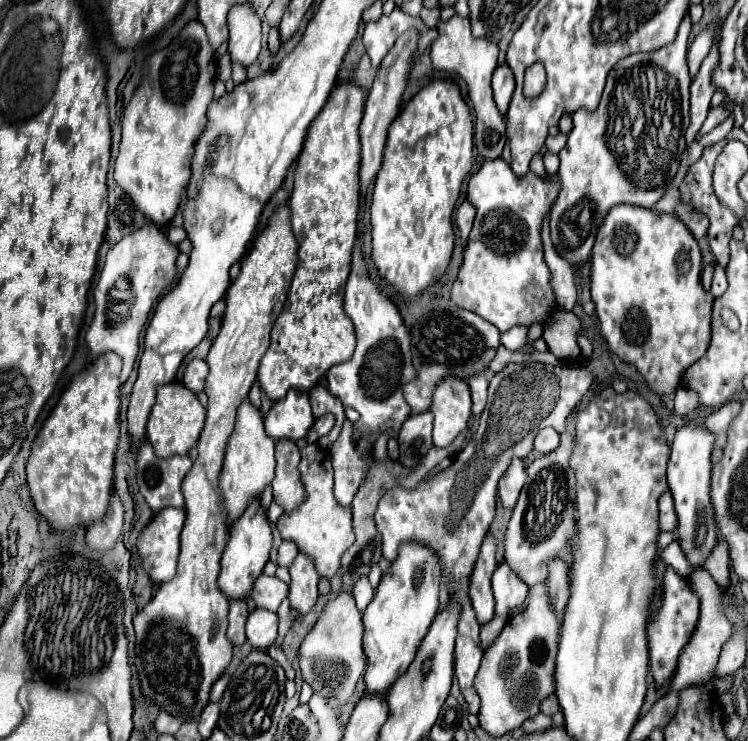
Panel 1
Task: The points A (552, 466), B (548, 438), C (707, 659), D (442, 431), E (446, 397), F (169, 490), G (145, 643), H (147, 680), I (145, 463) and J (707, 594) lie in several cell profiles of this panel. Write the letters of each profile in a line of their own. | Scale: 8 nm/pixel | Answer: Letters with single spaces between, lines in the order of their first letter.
A
B
C J
D E
F I
G H

